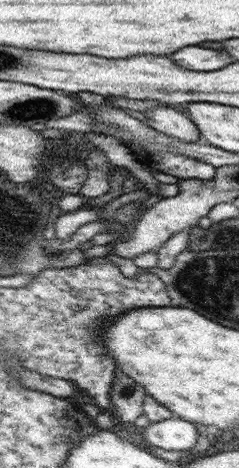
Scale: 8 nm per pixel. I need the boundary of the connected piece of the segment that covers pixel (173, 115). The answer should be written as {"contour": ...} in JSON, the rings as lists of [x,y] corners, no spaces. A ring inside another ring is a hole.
{"contour":[[[160,105],[156,109],[146,111],[145,115],[148,125],[160,133],[188,143],[202,140],[198,126],[186,112],[178,111],[167,105]]]}

